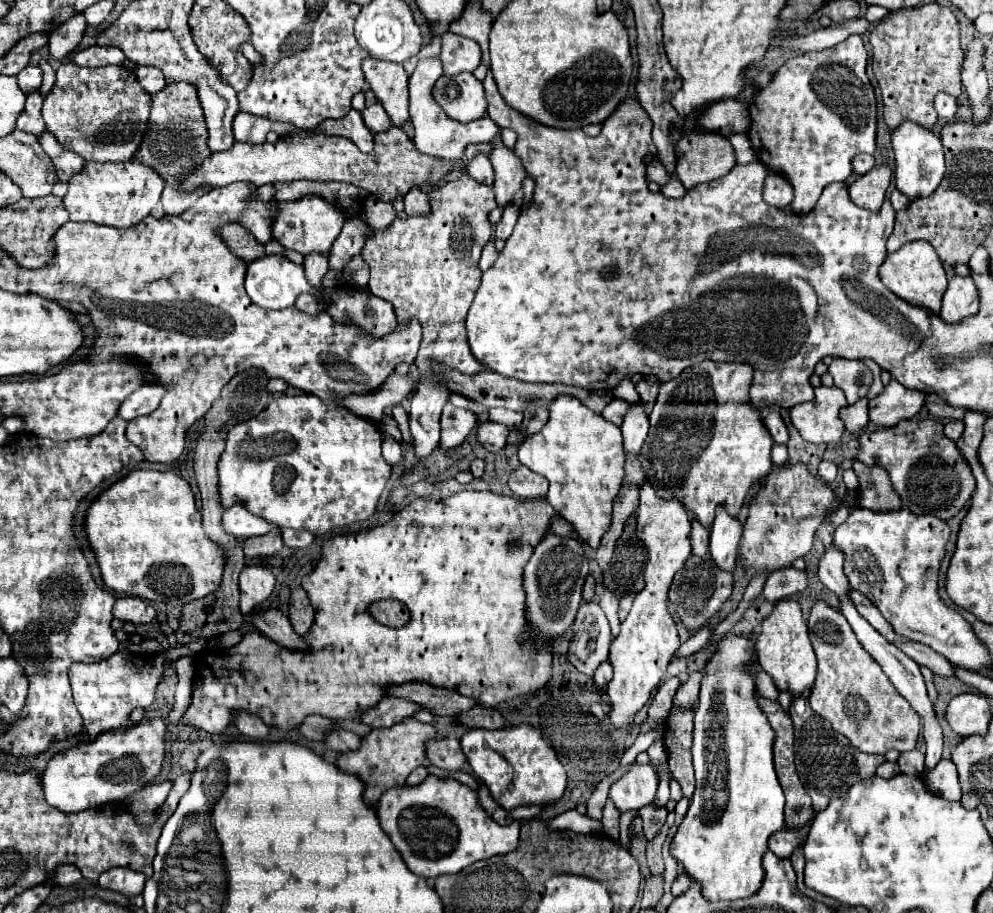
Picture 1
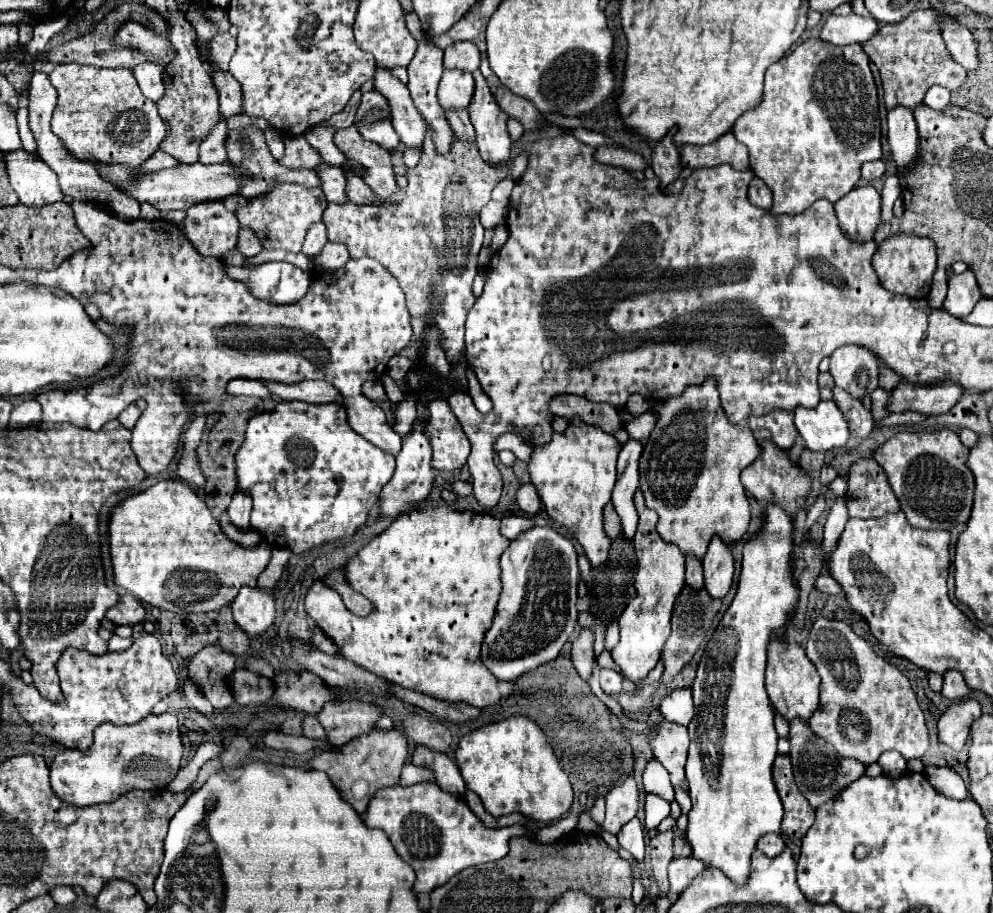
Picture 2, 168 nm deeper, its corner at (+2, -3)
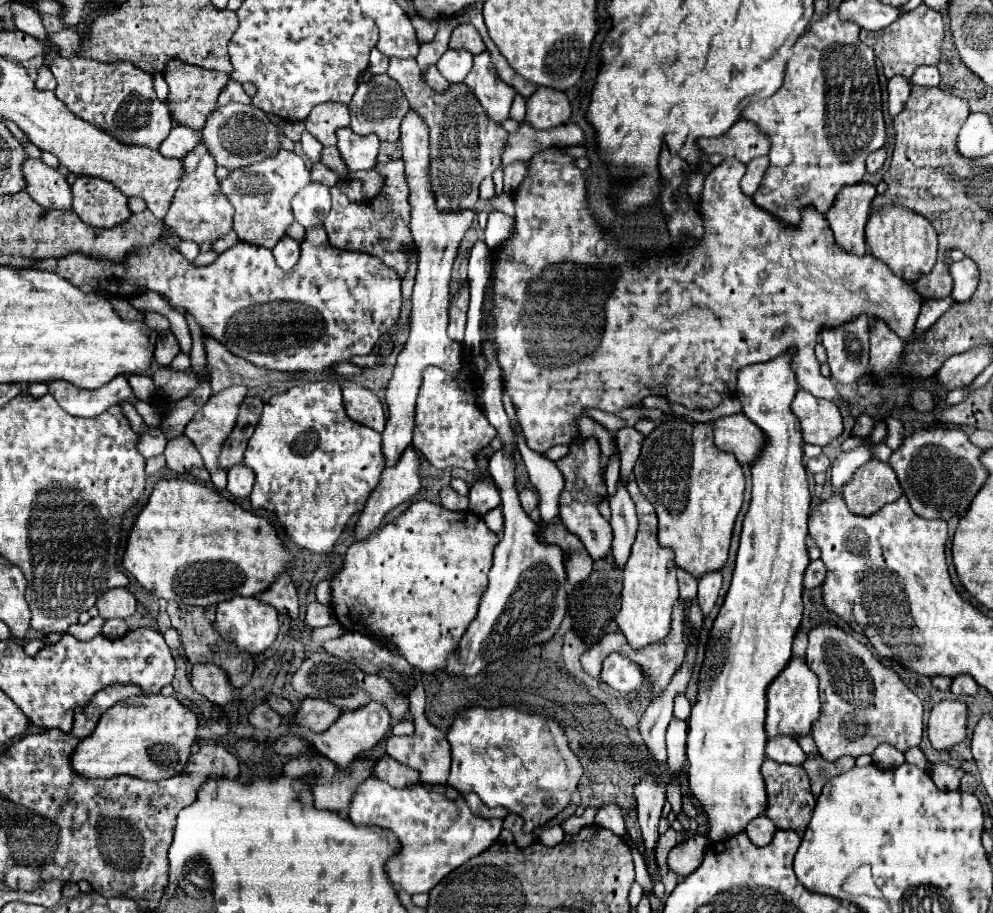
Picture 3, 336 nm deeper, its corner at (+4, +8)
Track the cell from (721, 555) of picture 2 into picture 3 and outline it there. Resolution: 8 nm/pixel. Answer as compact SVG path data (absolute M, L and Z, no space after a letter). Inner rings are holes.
M720 570L708 572L706 576L700 578L700 584L698 584L698 600L700 600L700 608L702 608L704 614L708 614L714 608L720 588L722 588L722 572Z

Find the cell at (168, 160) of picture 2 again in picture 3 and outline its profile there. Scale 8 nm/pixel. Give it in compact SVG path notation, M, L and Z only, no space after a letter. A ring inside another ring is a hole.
M174 126L168 138L160 144L160 154L166 158L184 158L194 144L200 142L200 134L186 126Z

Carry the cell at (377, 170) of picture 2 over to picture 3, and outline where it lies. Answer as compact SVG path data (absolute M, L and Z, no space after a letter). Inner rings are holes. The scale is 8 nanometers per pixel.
M338 128L338 150L350 168L350 172L358 170L372 170L378 162L376 156L380 152L380 140L374 134L358 136L352 132L352 128Z

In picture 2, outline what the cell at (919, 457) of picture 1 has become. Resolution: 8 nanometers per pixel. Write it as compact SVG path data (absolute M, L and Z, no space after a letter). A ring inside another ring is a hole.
M950 429L934 433L896 433L876 451L874 459L886 471L888 483L912 527L950 531L966 525L974 499L974 475L966 465L968 451L970 449L964 447Z

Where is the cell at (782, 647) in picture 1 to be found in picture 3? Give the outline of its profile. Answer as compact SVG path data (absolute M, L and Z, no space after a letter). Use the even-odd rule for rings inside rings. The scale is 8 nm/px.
M792 656L786 668L768 684L766 690L766 732L768 736L776 734L808 734L812 722L818 718L820 712L820 698L818 698L818 678L816 672L808 668L808 662L802 656Z

